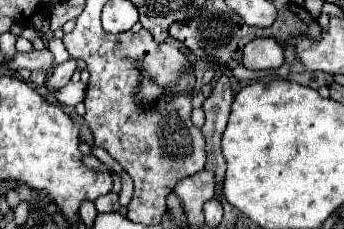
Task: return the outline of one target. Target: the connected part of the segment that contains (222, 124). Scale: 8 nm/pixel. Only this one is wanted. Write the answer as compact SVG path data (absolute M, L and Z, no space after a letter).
M222 76L220 82L216 84L216 88L212 90L212 96L204 100L204 112L206 112L206 122L202 126L202 134L206 138L206 170L216 172L216 180L220 184L220 180L224 178L226 172L226 160L222 156L222 132L228 124L228 114L230 114L230 106L234 100L234 92L230 88L228 76Z

